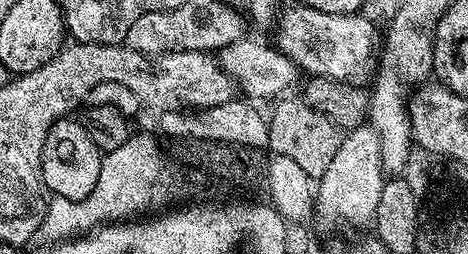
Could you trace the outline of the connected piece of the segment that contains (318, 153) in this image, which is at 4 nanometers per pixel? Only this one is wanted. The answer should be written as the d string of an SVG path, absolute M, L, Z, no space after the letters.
M290 97L279 98L273 104L274 112L268 115L269 150L275 155L283 155L289 160L296 161L311 180L317 181L321 179L324 169L328 169L332 157L336 157L336 149L340 149L342 144L343 132L331 119L308 106L305 98L286 98Z

